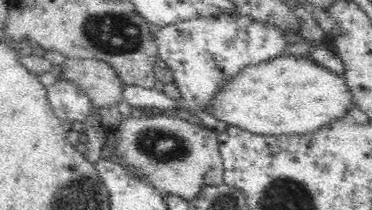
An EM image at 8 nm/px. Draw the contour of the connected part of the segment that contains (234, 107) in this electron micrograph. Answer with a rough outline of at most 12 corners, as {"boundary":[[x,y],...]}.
{"boundary":[[309,57],[241,70],[207,106],[256,135],[315,132],[353,108]]}

